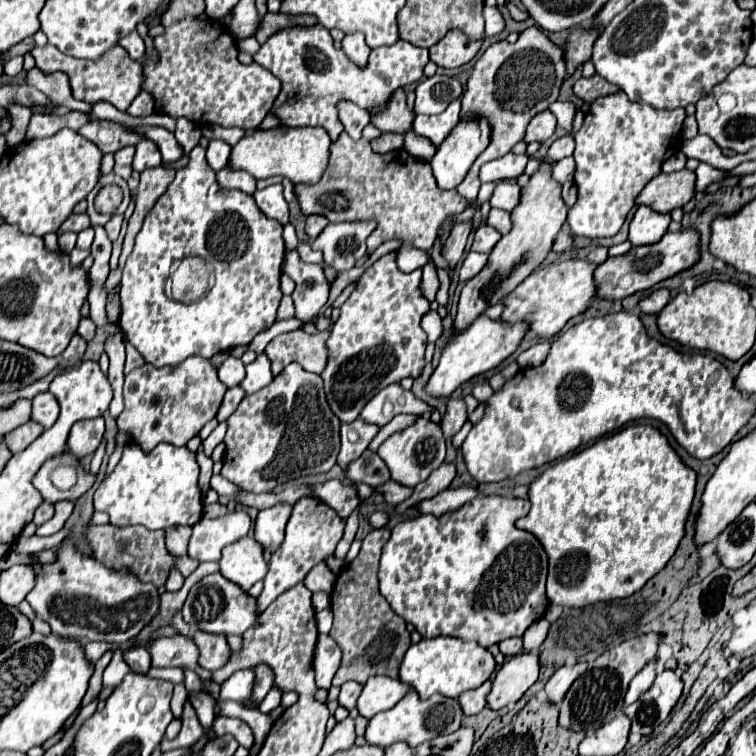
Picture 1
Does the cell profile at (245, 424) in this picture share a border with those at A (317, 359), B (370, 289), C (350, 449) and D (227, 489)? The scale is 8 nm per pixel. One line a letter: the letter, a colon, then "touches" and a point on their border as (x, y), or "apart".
A: touches (301, 367)
B: touches (327, 400)
C: touches (340, 442)
D: touches (230, 481)

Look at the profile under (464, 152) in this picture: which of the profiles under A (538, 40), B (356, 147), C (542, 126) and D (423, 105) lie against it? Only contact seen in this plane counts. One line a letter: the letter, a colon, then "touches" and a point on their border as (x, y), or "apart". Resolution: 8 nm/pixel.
A: touches (484, 149)
B: touches (437, 182)
C: apart
D: apart

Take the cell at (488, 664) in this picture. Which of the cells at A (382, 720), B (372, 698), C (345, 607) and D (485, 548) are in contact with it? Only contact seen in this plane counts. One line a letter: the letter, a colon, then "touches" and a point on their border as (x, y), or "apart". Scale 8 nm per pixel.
A: touches (432, 695)
B: touches (404, 683)
C: touches (401, 660)
D: touches (457, 637)

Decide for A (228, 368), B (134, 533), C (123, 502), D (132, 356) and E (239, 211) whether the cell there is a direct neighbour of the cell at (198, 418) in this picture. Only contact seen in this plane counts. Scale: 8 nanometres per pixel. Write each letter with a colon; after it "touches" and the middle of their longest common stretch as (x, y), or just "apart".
A: touches (221, 381)
B: apart
C: touches (155, 446)
D: touches (134, 367)
E: touches (178, 363)

